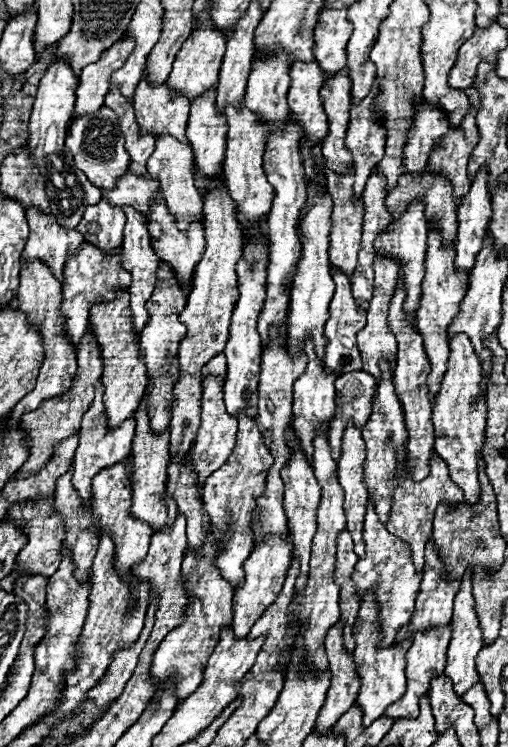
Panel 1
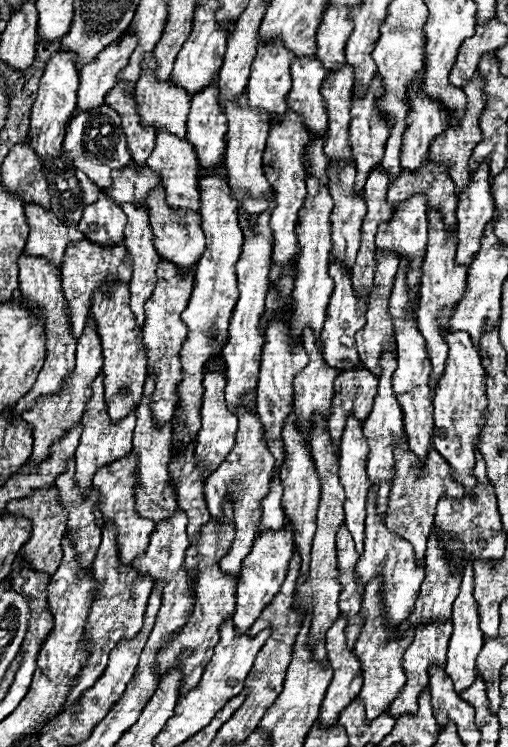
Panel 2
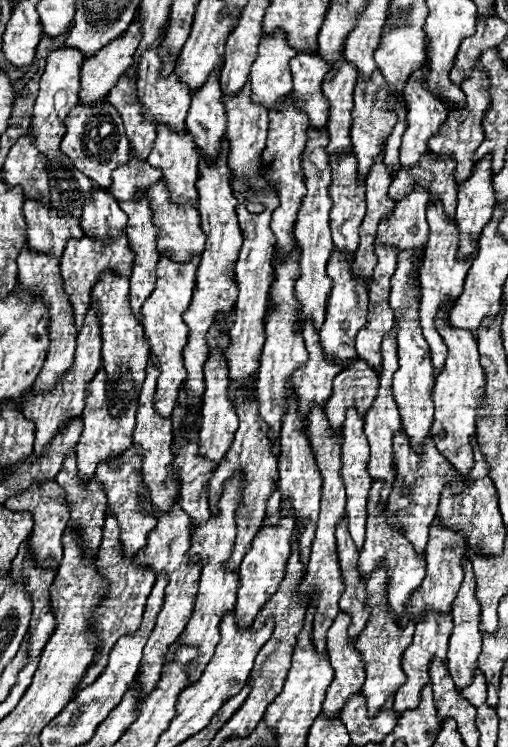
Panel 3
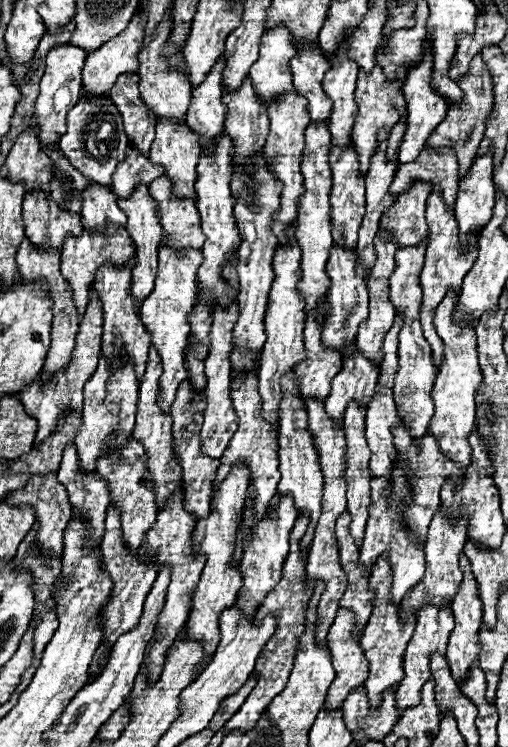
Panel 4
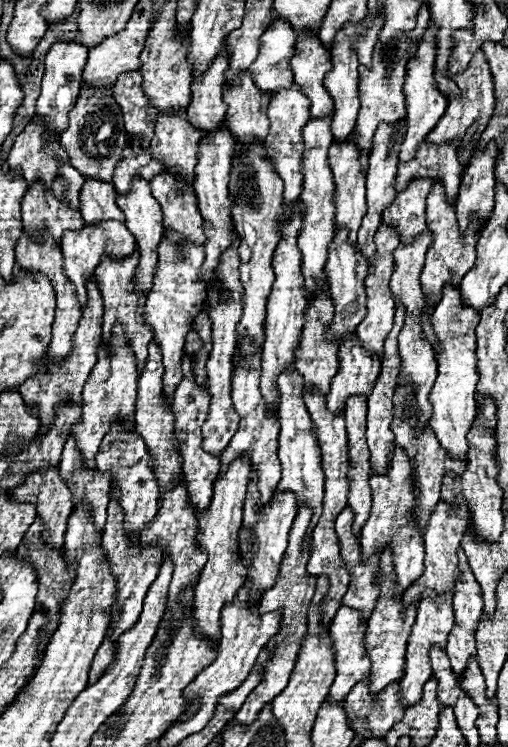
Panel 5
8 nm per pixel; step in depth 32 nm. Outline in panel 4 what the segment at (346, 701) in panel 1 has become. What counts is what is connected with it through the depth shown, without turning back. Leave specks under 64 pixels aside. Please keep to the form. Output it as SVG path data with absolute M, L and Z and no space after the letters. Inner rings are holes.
M340 608L336 614L336 620L328 632L328 646L332 652L332 664L336 668L336 678L334 678L332 686L328 688L328 696L326 696L326 708L330 708L330 710L340 708L342 702L346 700L348 692L352 692L352 688L360 686L368 676L370 664L360 648L360 636L362 636L362 630L356 628L356 614L350 612L348 608Z

